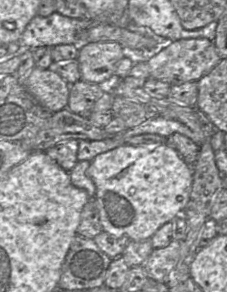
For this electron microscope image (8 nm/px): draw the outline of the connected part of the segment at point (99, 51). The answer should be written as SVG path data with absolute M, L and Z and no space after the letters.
M95 42L79 45L78 65L81 79L86 82L107 82L125 56L117 42Z

